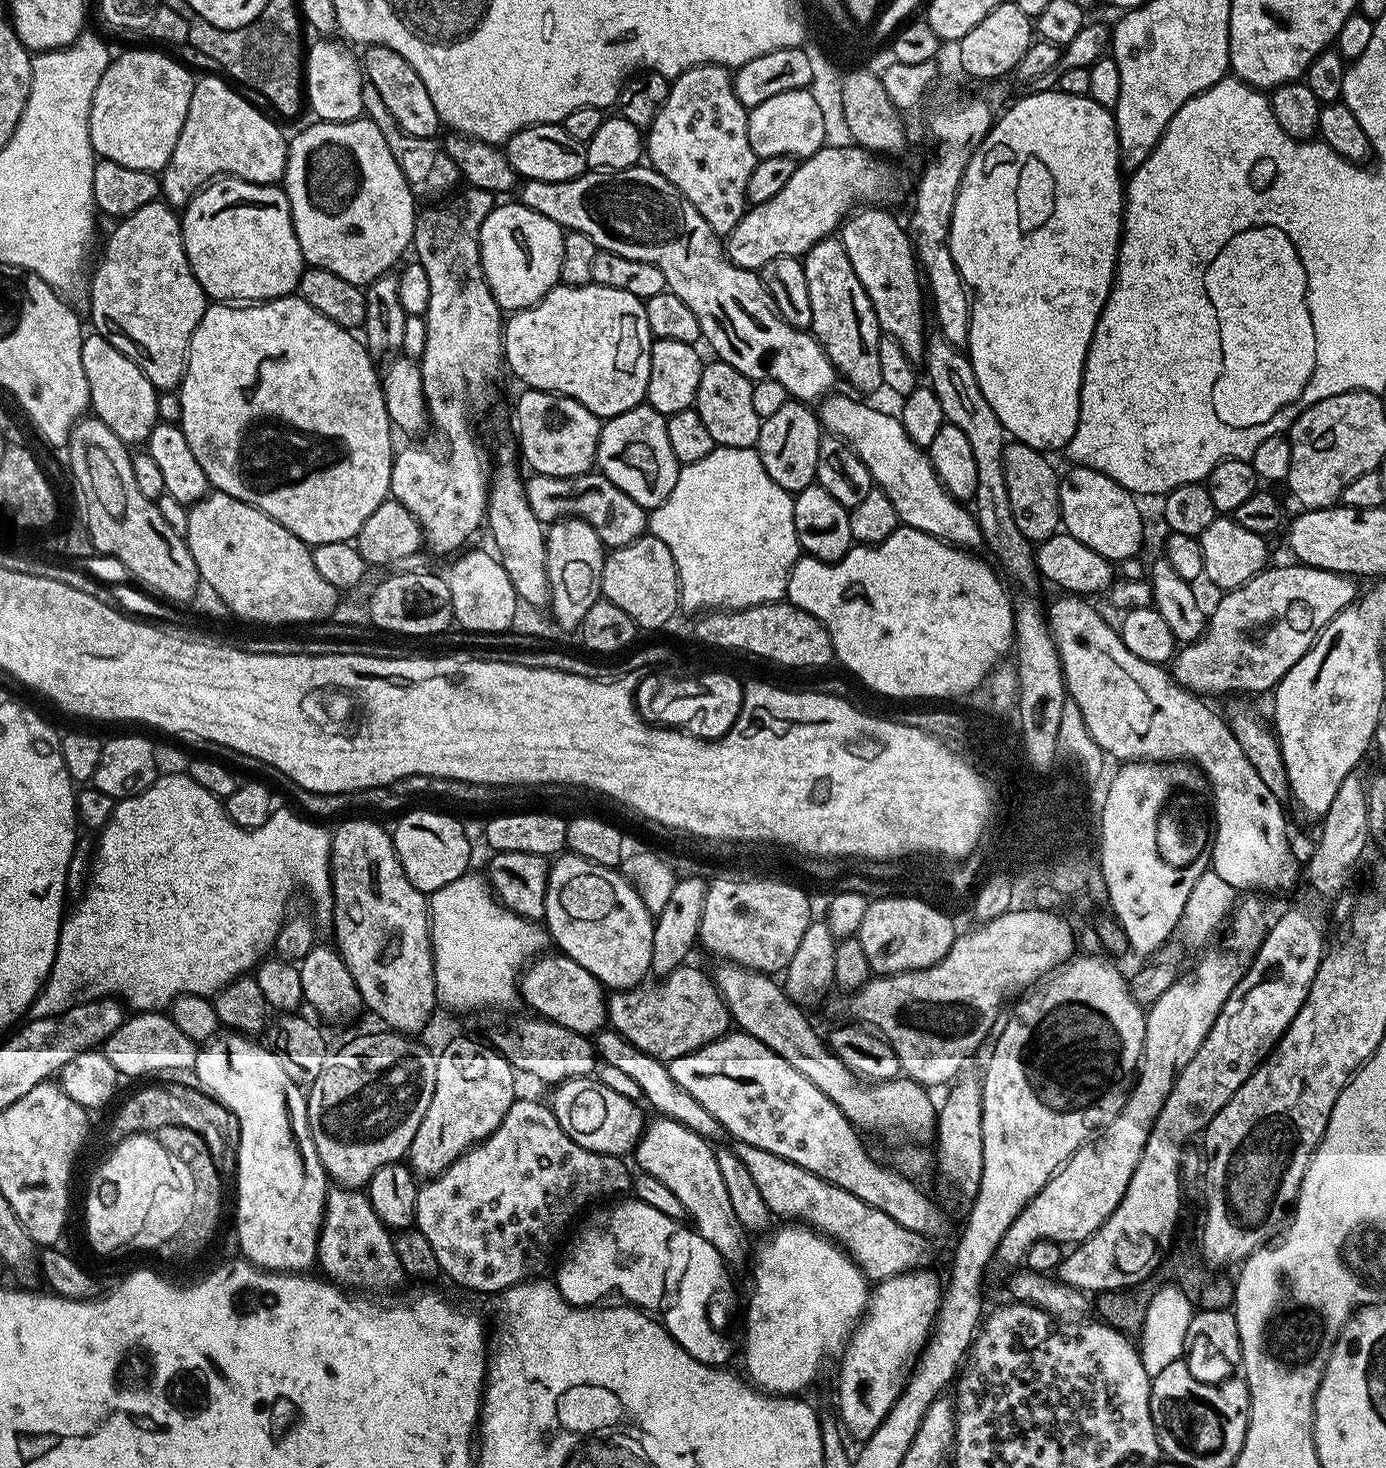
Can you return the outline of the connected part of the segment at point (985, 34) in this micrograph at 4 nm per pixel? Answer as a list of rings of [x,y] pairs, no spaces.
[[[1005,2],[1002,6],[994,6],[970,34],[958,41],[960,48],[960,64],[968,76],[976,80],[996,80],[999,76],[1015,73],[1018,62],[1022,62],[1022,54],[1034,42],[1033,17],[1022,14],[1018,6]]]

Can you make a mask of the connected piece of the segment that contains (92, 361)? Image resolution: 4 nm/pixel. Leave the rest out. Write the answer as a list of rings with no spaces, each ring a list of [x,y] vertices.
[[[95,334],[85,335],[82,342],[82,366],[86,370],[86,382],[90,386],[90,398],[92,399],[90,408],[95,419],[106,422],[106,426],[110,426],[114,434],[118,434],[123,444],[143,445],[158,423],[158,402],[156,401],[158,389],[152,385],[150,378],[146,378],[146,374],[142,374],[142,370],[138,370],[138,366],[133,360],[126,358],[126,354],[114,350],[114,346],[106,342],[106,338]]]

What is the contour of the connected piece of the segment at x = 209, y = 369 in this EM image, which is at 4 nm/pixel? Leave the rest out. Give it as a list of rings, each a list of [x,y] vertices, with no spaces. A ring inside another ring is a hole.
[[[299,294],[283,296],[277,300],[248,302],[243,306],[237,306],[232,302],[212,302],[205,307],[202,318],[190,338],[188,364],[184,368],[184,380],[180,383],[178,389],[181,400],[181,418],[178,425],[181,431],[184,432],[187,442],[190,444],[190,449],[194,452],[194,458],[198,458],[198,463],[202,466],[202,470],[206,470],[206,478],[208,479],[209,485],[211,485],[215,491],[230,494],[234,498],[238,498],[242,502],[246,502],[250,506],[262,510],[262,514],[266,514],[270,518],[274,518],[274,522],[286,526],[286,530],[293,532],[299,540],[303,540],[304,543],[309,546],[325,544],[326,542],[351,541],[358,534],[358,530],[362,530],[362,522],[366,522],[366,518],[370,518],[370,514],[374,514],[374,510],[378,510],[378,506],[382,506],[382,502],[389,499],[392,490],[392,462],[394,459],[392,435],[394,435],[394,429],[390,418],[386,414],[386,402],[382,394],[382,386],[380,385],[380,372],[378,368],[372,365],[375,363],[373,357],[368,355],[367,347],[365,347],[357,337],[356,341],[352,336],[355,335],[353,335],[349,329],[338,326],[338,322],[330,322],[330,318],[326,318],[326,314],[318,314],[318,310],[314,310],[314,306],[310,306]]]

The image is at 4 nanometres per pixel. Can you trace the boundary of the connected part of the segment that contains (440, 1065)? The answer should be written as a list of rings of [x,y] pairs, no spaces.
[[[456,1036],[436,1057],[434,1094],[422,1126],[410,1142],[406,1163],[420,1178],[442,1174],[462,1154],[475,1144],[481,1144],[487,1136],[502,1126],[502,1118],[518,1099],[516,1092],[518,1073],[512,1063],[497,1052],[491,1043],[479,1044],[468,1036]]]

